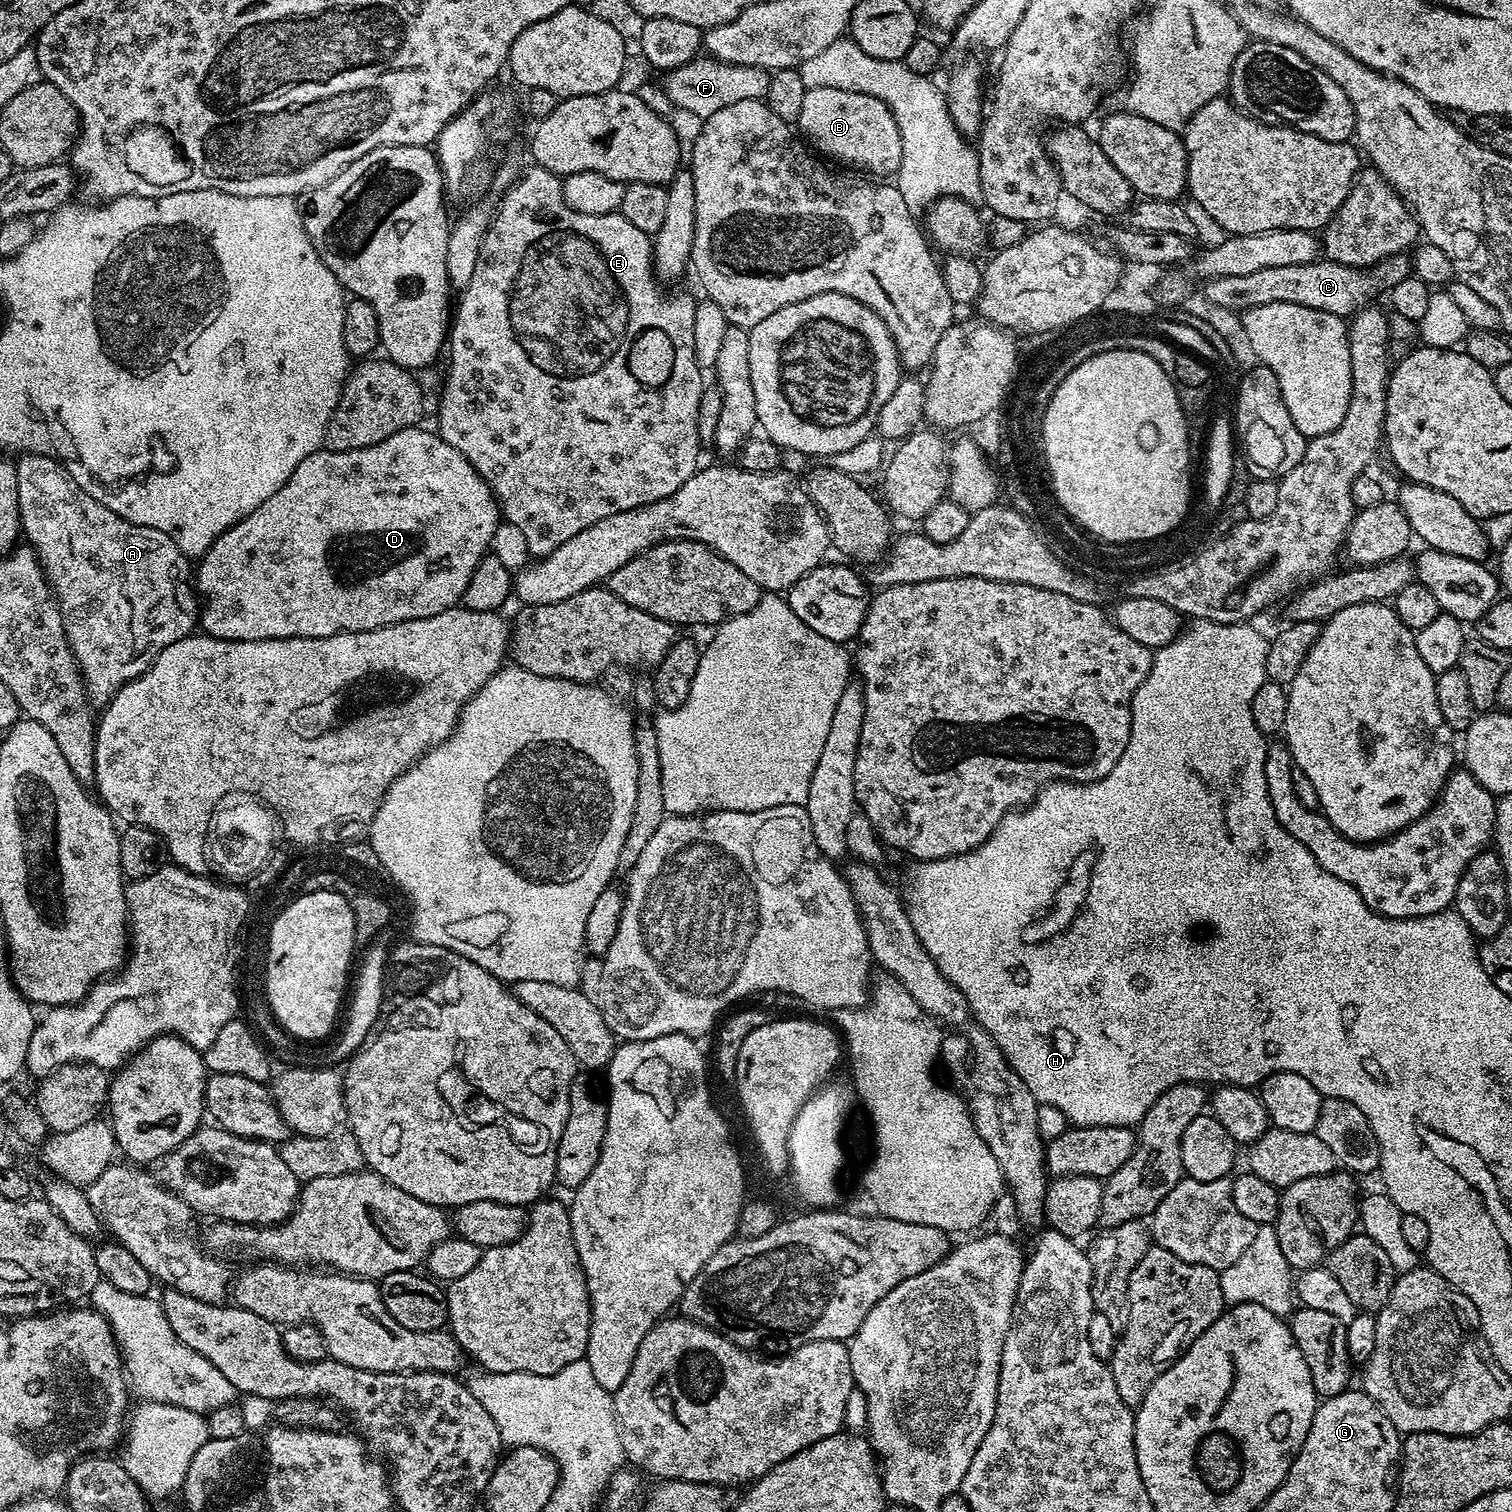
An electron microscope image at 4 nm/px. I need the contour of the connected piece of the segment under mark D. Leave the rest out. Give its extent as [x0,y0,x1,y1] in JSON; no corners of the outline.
[194,426,502,640]

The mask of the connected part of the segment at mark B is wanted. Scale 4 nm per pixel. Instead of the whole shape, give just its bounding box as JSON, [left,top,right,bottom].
[798,88,902,178]

